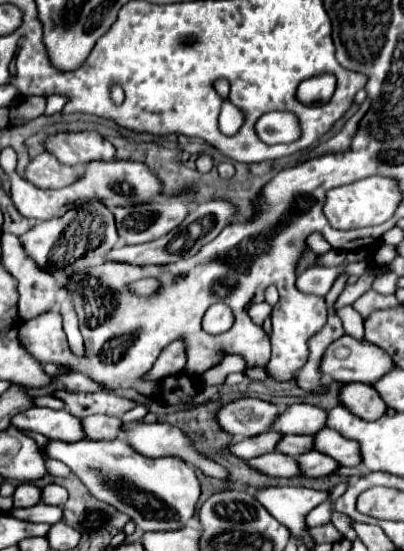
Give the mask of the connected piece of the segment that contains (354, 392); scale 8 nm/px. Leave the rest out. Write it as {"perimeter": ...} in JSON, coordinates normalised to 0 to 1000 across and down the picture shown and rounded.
{"perimeter":[[[859,695],[844,710],[844,731],[903,764],[928,764],[958,746],[953,728],[928,702],[903,695]]]}

